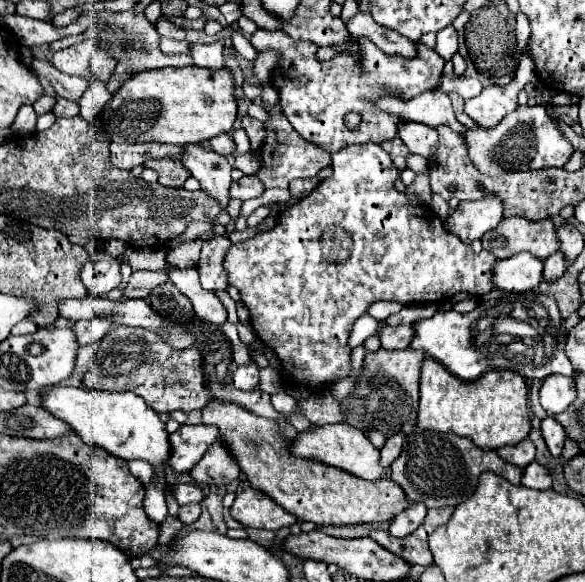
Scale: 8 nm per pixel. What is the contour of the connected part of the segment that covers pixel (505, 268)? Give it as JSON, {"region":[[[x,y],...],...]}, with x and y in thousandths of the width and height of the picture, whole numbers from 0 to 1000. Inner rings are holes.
{"region":[[[887,433],[877,443],[850,447],[843,457],[843,491],[860,502],[901,502],[921,491],[928,450],[904,433]]]}

